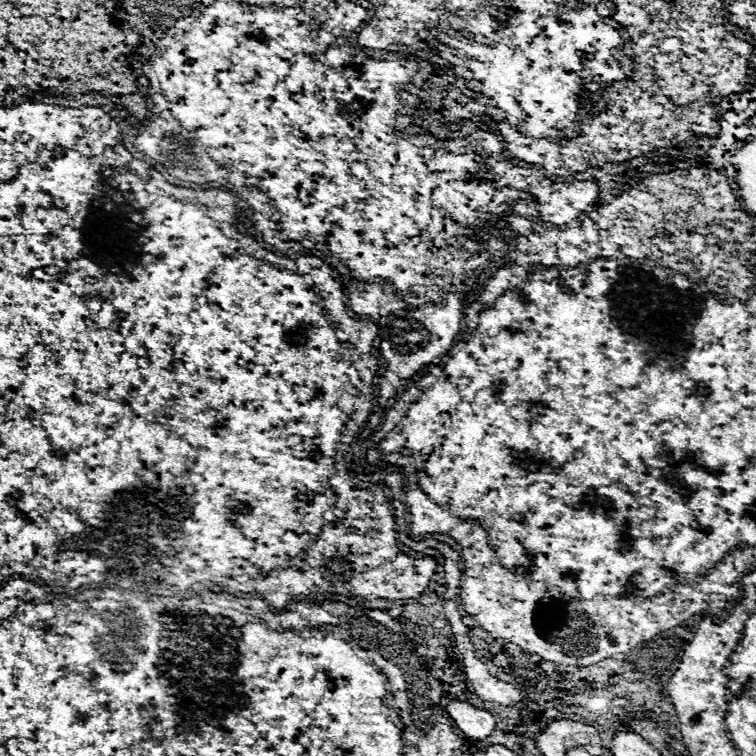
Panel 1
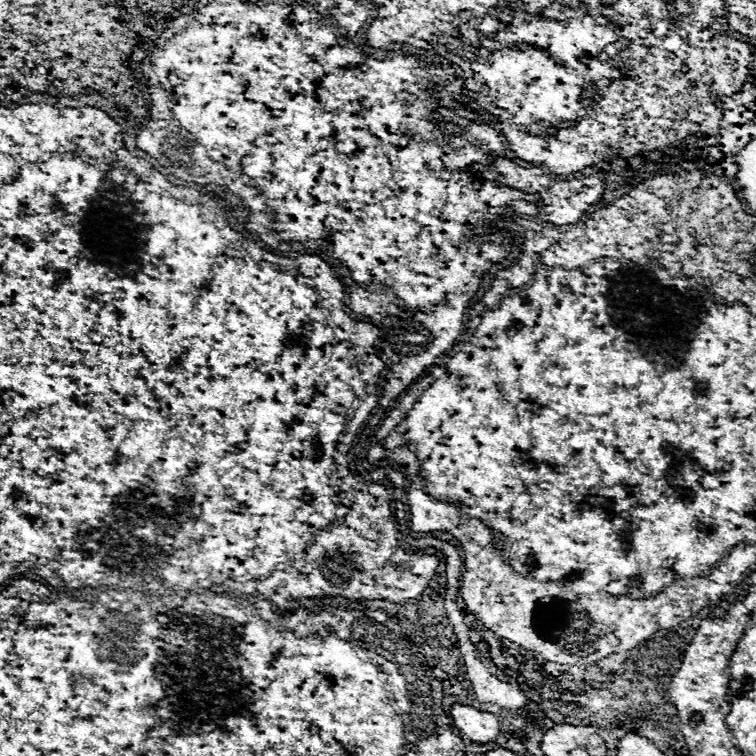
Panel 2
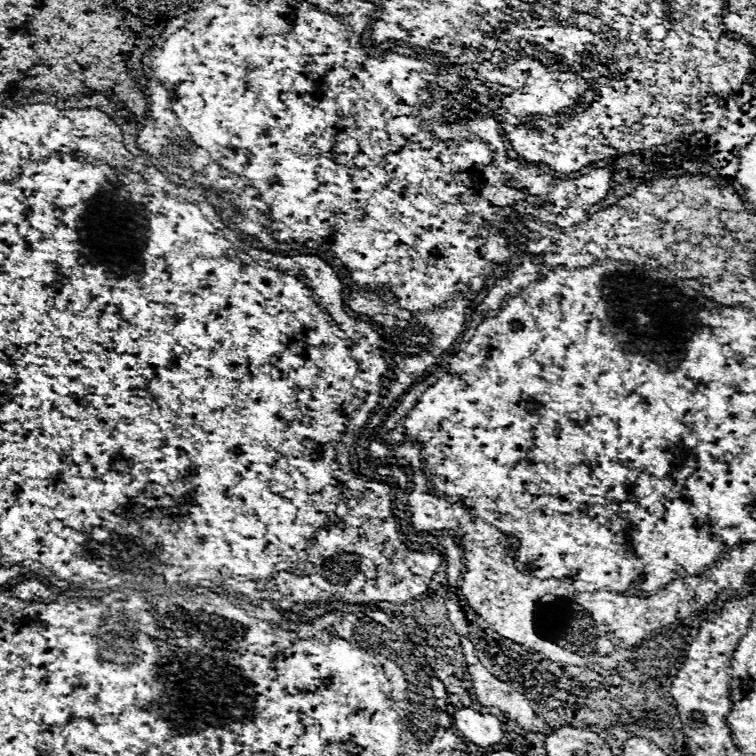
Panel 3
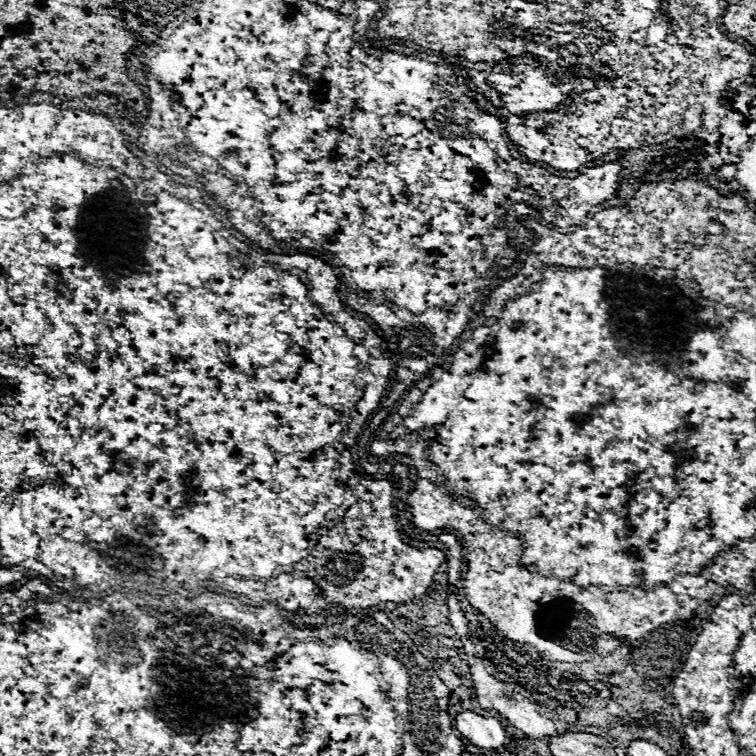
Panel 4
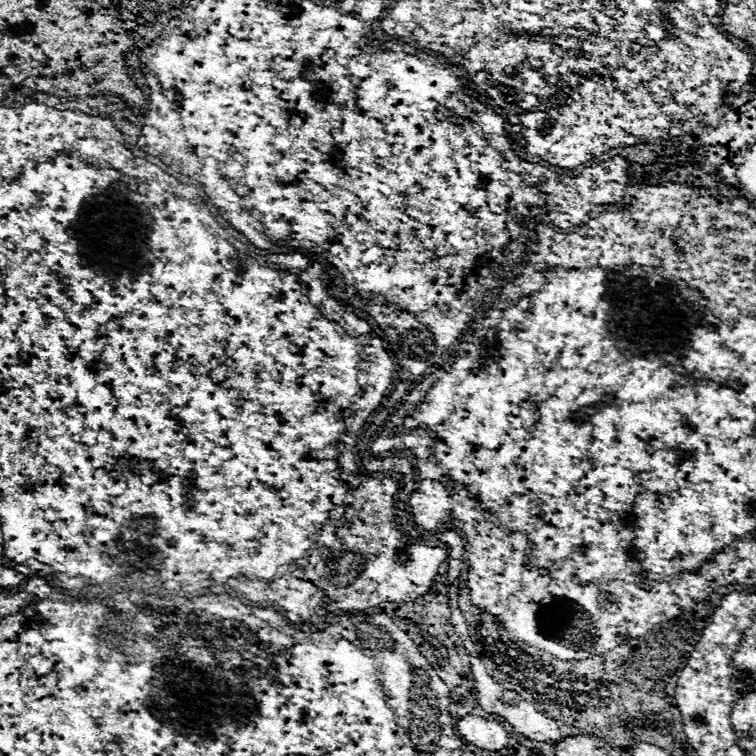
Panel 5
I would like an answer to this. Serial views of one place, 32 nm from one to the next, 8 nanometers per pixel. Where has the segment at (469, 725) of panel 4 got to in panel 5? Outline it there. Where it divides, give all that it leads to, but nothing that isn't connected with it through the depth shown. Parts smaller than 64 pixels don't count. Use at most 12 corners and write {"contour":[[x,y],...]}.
{"contour":[[466,714],[456,728],[468,744],[498,752],[508,734],[496,720]]}

